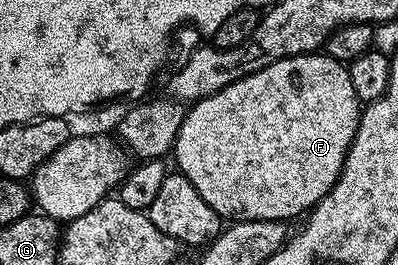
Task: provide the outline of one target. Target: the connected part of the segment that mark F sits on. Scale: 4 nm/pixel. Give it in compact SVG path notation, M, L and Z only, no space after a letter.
M323 51L286 57L261 71L250 73L237 83L229 83L229 87L225 87L205 99L194 102L187 109L185 119L181 123L181 131L177 131L177 139L173 146L174 168L182 173L185 179L189 179L189 183L193 183L193 187L197 187L197 195L201 195L201 199L205 199L205 203L209 203L209 207L213 207L213 211L217 211L224 219L230 219L232 222L281 221L287 223L290 222L290 217L300 216L299 218L302 218L310 213L316 203L337 183L347 158L347 152L359 126L360 112L361 102L357 99L357 91L353 91L353 82L349 80L349 68L344 62L334 61Z

